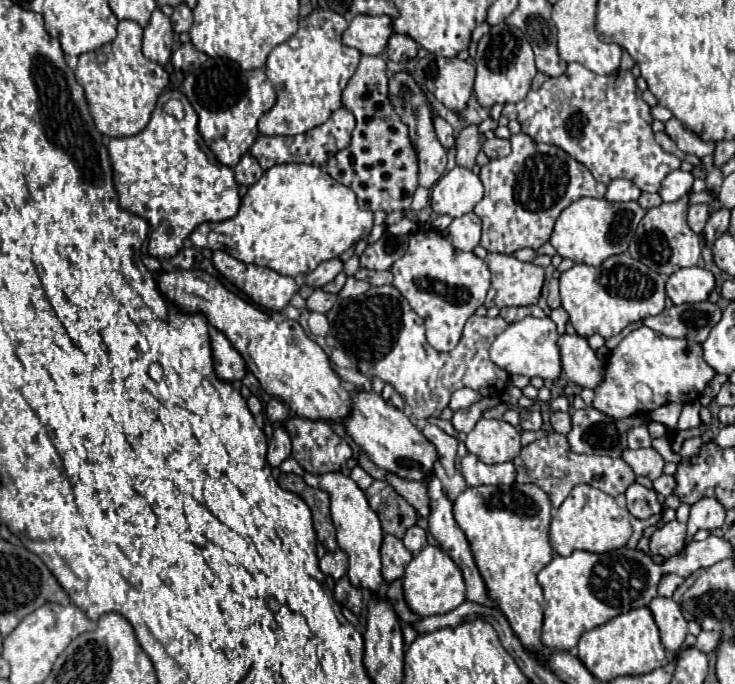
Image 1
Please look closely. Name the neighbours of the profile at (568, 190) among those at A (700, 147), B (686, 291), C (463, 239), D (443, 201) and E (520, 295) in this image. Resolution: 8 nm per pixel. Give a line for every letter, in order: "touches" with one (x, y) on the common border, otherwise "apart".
A: apart
B: apart
C: touches (481, 225)
D: touches (483, 192)
E: touches (500, 252)

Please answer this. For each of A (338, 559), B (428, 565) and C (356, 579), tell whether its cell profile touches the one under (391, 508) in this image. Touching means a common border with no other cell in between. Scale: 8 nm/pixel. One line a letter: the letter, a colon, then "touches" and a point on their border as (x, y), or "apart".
A: apart
B: apart
C: touches (374, 511)

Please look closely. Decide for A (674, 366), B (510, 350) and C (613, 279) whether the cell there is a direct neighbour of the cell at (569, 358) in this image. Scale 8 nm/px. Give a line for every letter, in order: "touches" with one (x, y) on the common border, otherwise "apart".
A: touches (602, 376)
B: touches (559, 355)
C: touches (582, 335)

